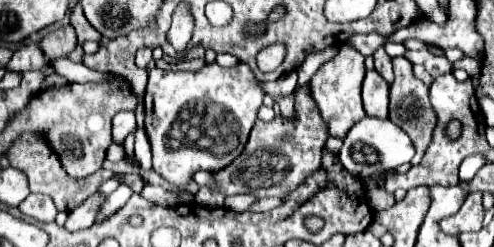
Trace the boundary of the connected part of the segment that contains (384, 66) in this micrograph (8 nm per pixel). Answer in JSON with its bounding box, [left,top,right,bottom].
[374,47,394,83]

